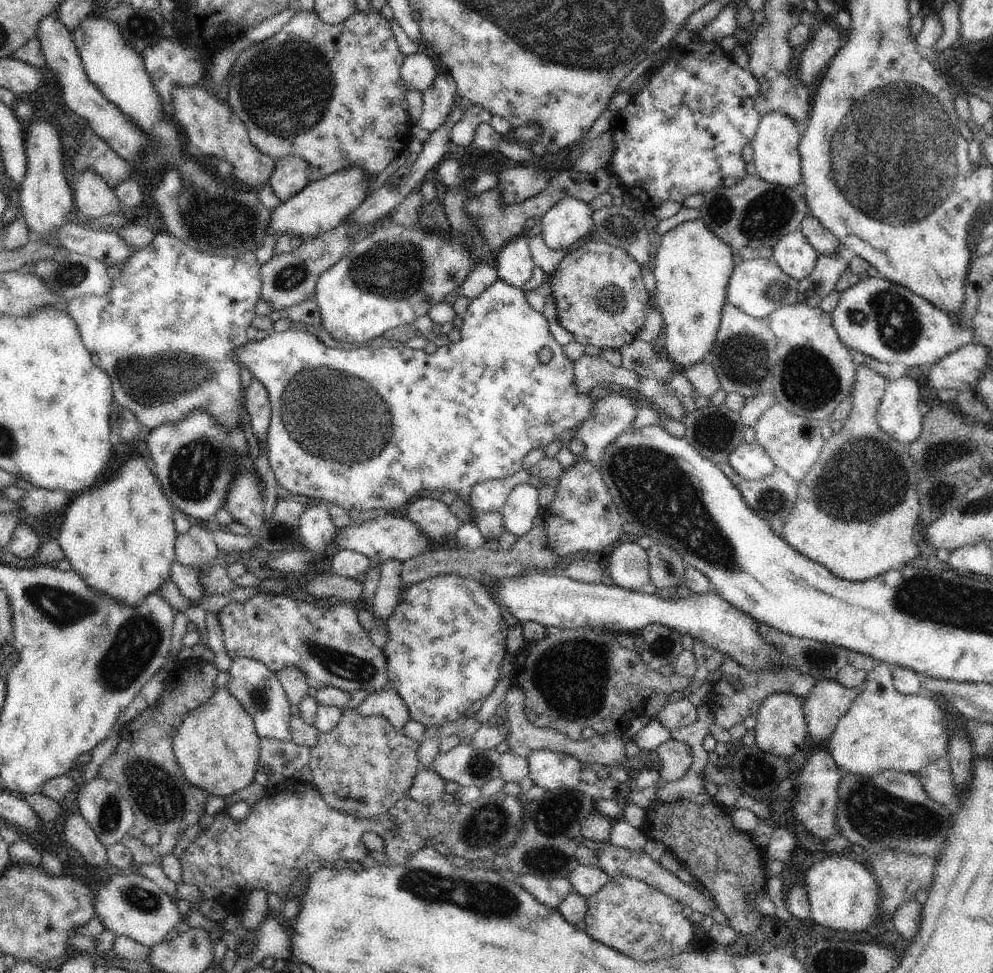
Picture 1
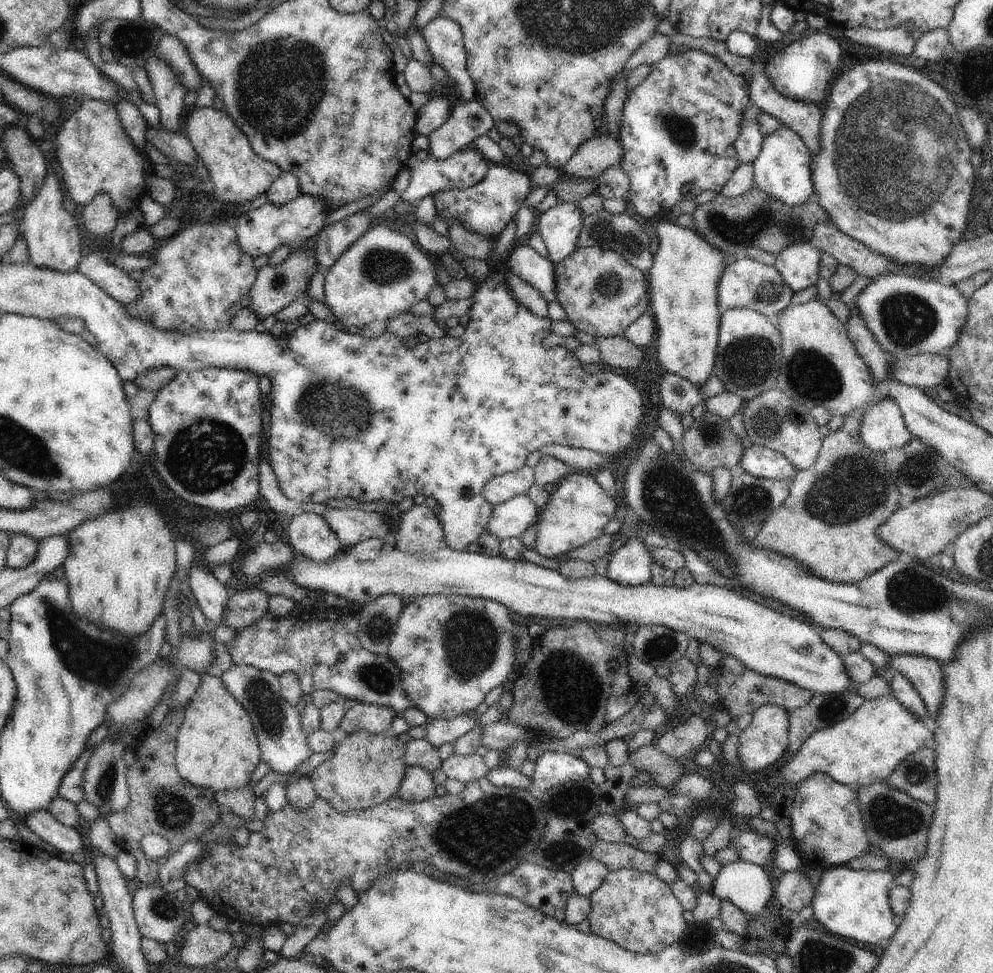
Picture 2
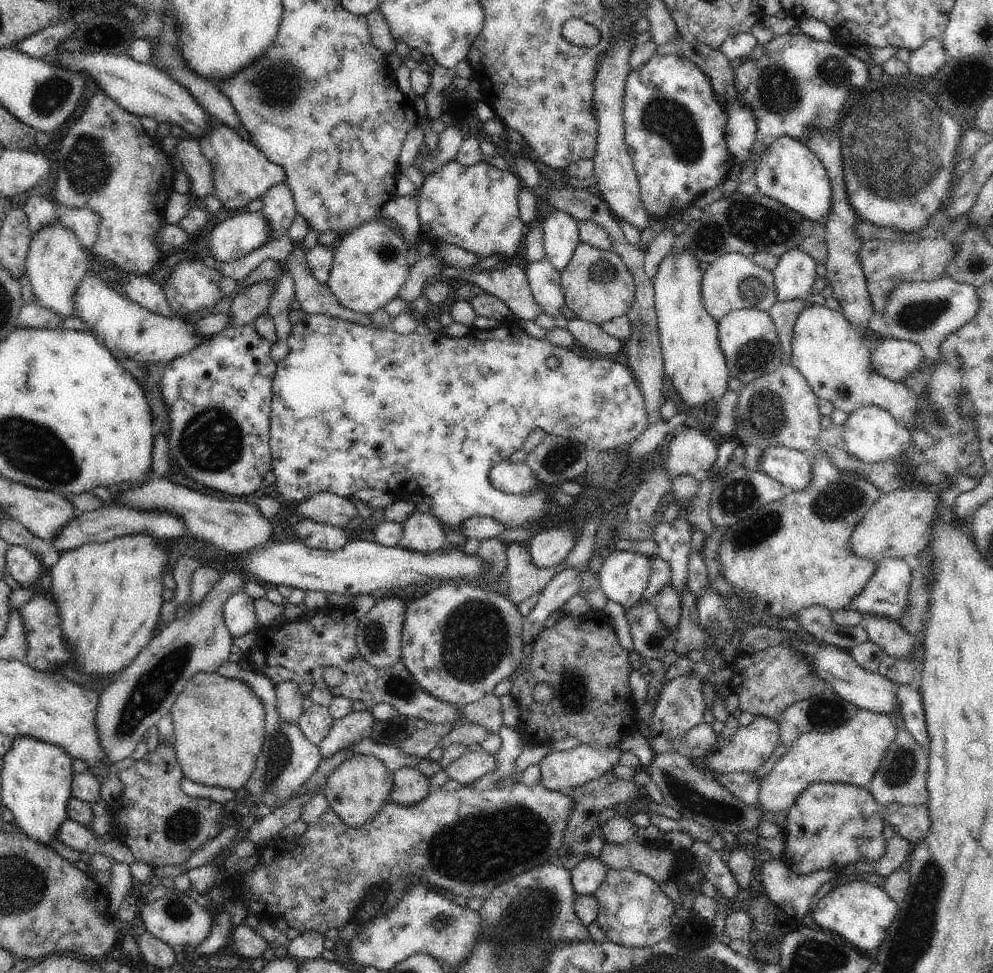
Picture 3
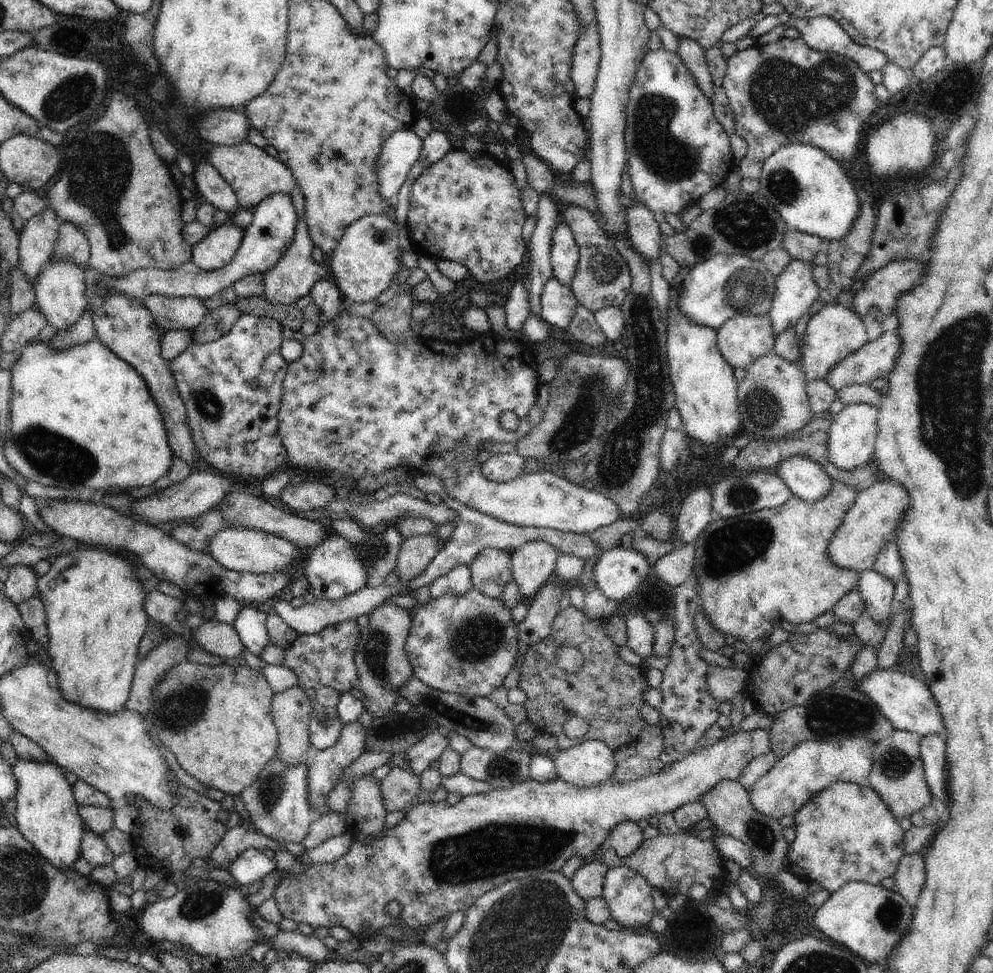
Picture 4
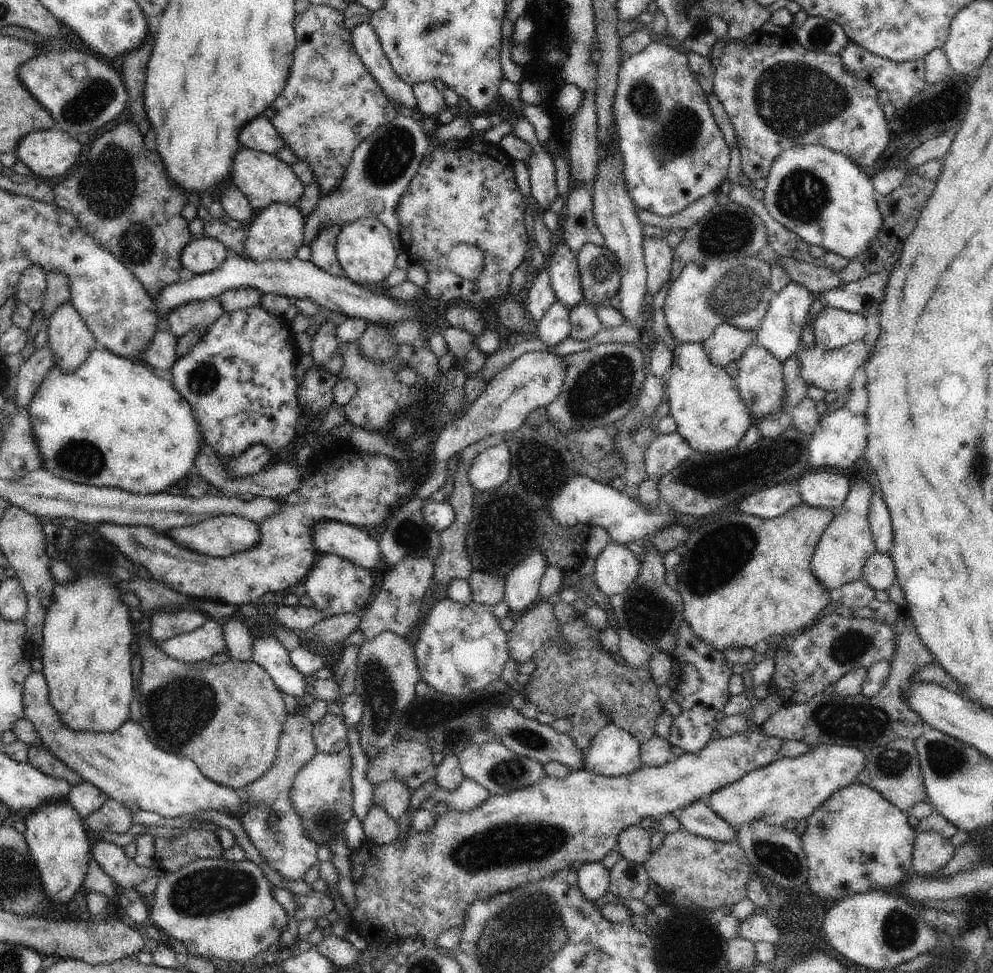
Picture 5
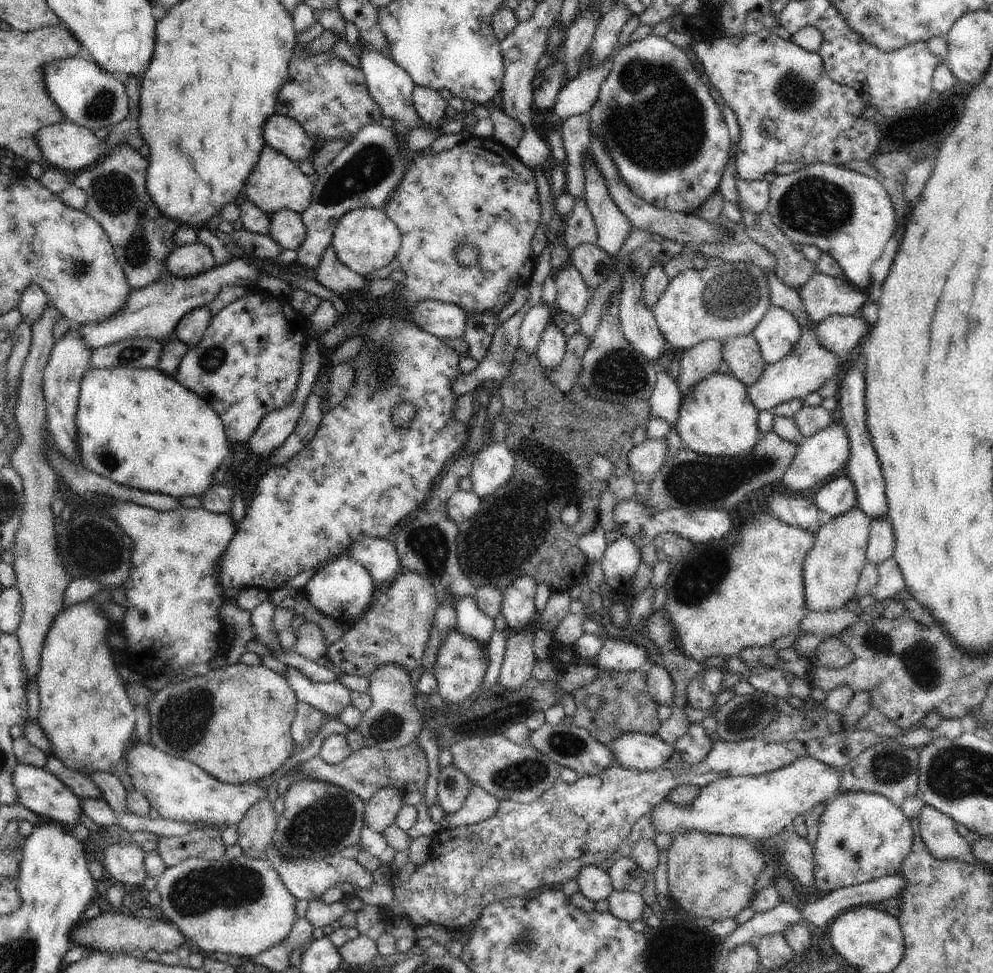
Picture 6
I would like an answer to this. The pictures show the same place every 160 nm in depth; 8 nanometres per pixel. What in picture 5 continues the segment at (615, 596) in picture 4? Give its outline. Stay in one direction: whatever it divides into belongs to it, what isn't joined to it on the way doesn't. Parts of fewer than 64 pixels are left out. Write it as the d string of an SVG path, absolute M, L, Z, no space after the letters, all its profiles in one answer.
M611 542L589 566L598 588L611 597L624 592L641 573L641 562L623 544Z

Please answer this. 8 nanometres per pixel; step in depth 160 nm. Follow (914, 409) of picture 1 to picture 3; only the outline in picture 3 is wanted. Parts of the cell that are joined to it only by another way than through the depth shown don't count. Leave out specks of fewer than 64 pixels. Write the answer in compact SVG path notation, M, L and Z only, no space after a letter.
M875 405L852 412L842 427L842 440L847 445L846 453L864 464L906 458L914 450L910 431L900 427L890 412Z

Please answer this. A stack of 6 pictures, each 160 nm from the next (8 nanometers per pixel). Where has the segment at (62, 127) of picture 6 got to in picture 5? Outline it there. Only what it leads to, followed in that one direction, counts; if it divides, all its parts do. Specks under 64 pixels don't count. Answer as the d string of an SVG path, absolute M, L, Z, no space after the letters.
M59 127L29 132L17 146L17 160L30 168L30 176L56 178L74 166L82 146Z

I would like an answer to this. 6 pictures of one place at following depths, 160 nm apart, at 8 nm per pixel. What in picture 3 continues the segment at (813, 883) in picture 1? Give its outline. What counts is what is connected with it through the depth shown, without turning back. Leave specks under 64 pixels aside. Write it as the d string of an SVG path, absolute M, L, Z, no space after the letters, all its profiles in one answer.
M854 881L844 886L836 886L818 902L814 912L814 920L820 928L830 930L842 936L847 943L856 946L856 950L864 954L876 954L882 945L888 928L893 924L899 912L899 905L878 886L870 882Z

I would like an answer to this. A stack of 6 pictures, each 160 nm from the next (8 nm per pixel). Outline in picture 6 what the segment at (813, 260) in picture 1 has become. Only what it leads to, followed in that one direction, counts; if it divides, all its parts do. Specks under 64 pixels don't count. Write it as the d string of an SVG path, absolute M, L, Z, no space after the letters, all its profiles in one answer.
M772 306L753 335L758 341L762 358L771 365L790 354L801 337L801 326L786 308Z

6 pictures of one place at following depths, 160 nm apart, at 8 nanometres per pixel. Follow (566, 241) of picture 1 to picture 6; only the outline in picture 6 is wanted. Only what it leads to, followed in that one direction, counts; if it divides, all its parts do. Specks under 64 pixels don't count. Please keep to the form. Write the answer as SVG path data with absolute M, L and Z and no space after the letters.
M571 263L557 269L551 275L556 286L556 304L566 314L578 318L586 308L591 293L580 271Z

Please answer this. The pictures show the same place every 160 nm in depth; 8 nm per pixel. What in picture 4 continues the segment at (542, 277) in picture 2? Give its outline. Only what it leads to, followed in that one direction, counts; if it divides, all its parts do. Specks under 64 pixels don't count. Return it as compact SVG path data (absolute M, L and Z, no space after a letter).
M556 277L549 278L542 289L541 319L554 328L566 329L577 309L574 293Z

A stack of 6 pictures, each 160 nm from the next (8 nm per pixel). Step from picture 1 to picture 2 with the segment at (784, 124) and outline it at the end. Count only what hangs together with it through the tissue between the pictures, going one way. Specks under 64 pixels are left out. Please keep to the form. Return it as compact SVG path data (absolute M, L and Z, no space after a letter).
M781 125L763 138L761 150L753 167L753 186L764 194L780 200L782 204L800 206L814 199L814 180L812 177L812 160L802 138Z

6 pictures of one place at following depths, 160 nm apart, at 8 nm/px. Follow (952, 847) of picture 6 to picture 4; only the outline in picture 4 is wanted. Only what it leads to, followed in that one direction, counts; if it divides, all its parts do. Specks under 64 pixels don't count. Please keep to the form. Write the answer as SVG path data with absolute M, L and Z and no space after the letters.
M920 852L902 856L897 871L893 874L896 880L896 892L903 896L903 899L914 906L914 902L920 896L920 888L924 886L926 880L926 870L924 870L924 856Z

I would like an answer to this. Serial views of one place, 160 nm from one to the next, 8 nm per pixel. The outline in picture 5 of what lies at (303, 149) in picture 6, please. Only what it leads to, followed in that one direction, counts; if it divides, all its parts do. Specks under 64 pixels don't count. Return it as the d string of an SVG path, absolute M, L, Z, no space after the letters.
M256 116L238 132L238 142L251 149L276 154L277 150L285 145L282 137L271 124L268 118Z

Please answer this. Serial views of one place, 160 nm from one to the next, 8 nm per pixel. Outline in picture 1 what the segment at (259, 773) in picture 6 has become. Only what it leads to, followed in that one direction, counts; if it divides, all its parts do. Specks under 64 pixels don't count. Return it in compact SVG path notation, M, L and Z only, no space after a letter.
M226 688L218 689L202 707L188 712L176 738L174 755L187 782L208 795L225 798L249 787L254 781L261 752L252 716Z

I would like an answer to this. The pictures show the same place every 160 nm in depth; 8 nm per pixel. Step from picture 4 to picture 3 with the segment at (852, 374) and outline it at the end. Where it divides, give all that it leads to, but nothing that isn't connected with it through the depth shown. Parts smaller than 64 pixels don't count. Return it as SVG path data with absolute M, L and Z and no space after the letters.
M884 338L871 352L870 362L874 372L890 381L902 381L922 369L925 348L908 340Z

